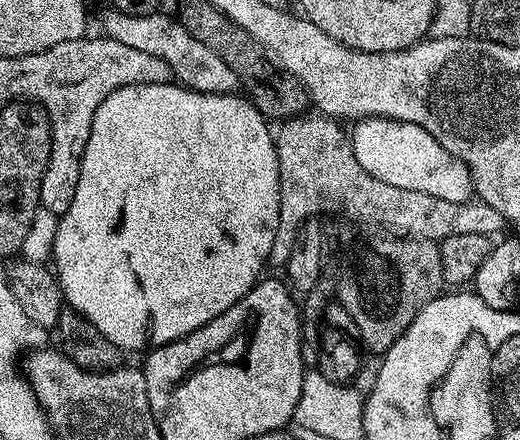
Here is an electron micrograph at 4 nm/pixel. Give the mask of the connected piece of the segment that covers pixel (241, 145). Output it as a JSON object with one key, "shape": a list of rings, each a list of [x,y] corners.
{"shape":[[[170,83],[168,85],[125,85],[122,89],[116,89],[111,95],[107,95],[107,99],[103,99],[103,103],[99,103],[99,107],[95,111],[95,119],[91,123],[91,135],[87,139],[87,147],[83,151],[83,163],[79,171],[79,187],[75,187],[75,199],[71,199],[71,207],[67,207],[67,211],[60,214],[59,220],[52,230],[53,233],[53,265],[57,284],[61,287],[61,296],[64,304],[68,308],[74,309],[77,313],[81,313],[95,327],[99,327],[99,331],[103,331],[103,335],[107,335],[107,339],[111,339],[111,343],[115,343],[115,347],[119,347],[122,351],[129,349],[142,349],[148,351],[158,345],[166,345],[172,341],[178,341],[180,337],[186,337],[188,333],[194,333],[199,327],[203,327],[207,323],[211,323],[211,319],[215,319],[219,315],[223,315],[235,303],[239,303],[258,281],[262,280],[261,273],[267,266],[269,256],[273,250],[275,243],[275,231],[279,227],[279,203],[281,202],[281,184],[279,183],[279,159],[277,158],[277,142],[275,140],[274,130],[271,128],[270,122],[257,110],[256,104],[248,96],[237,97],[236,92],[232,93],[200,93],[194,89],[190,89],[180,83]]]}

